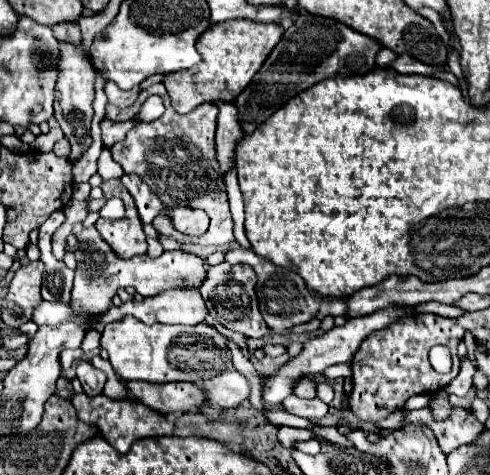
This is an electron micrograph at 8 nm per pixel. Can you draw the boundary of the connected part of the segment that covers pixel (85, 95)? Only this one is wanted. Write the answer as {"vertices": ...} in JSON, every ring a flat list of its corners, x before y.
{"vertices":[[60,41,60,57,56,61,58,67,58,81,56,81,56,99,54,99,54,117,58,125,62,127,66,139,72,143,72,155,70,161,76,161,76,157,92,143,90,139,90,119,92,119,92,101,94,101,94,81,96,71,86,57,82,43,74,45,68,41]]}

